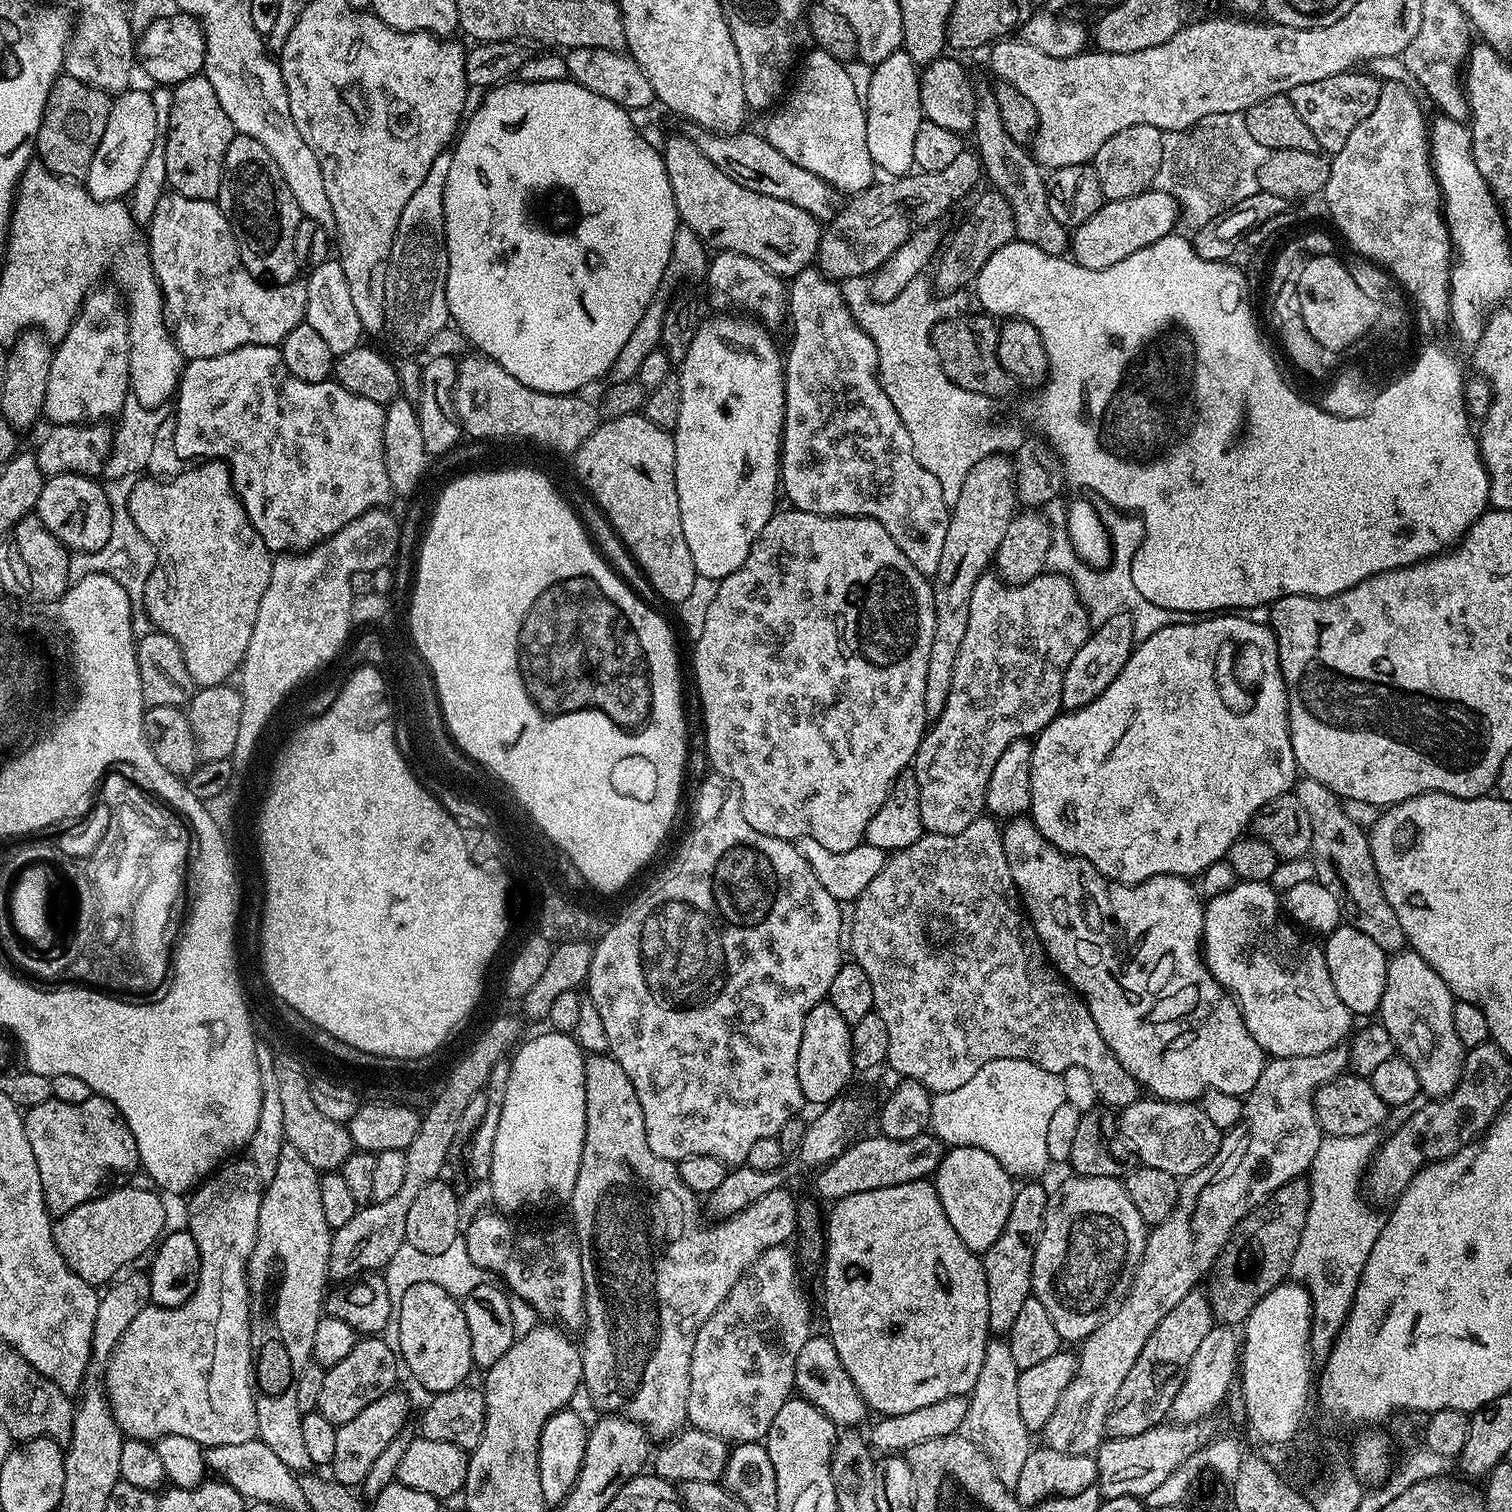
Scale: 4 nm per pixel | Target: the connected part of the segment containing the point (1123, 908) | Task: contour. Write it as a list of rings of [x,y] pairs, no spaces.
[[[1024,814],[1009,819],[1003,825],[1000,837],[1006,854],[1006,862],[1010,866],[1010,874],[1014,878],[1014,886],[1020,894],[1021,905],[1028,919],[1032,921],[1036,937],[1040,939],[1040,945],[1044,947],[1044,952],[1056,967],[1057,972],[1072,985],[1087,1004],[1106,1046],[1110,1046],[1118,1062],[1122,1062],[1122,1066],[1140,1083],[1141,1089],[1157,1100],[1179,1100],[1181,1102],[1199,1101],[1209,1090],[1241,1098],[1247,1096],[1254,1082],[1258,1082],[1258,1074],[1262,1074],[1266,1054],[1262,1046],[1254,1042],[1250,1030],[1246,1030],[1246,1022],[1242,1018],[1235,998],[1224,991],[1224,987],[1212,977],[1210,970],[1204,964],[1202,941],[1205,901],[1197,885],[1183,876],[1155,876],[1141,884],[1117,884],[1107,880],[1090,862],[1079,858],[1069,858],[1063,852],[1058,851],[1037,830],[1034,821]]]

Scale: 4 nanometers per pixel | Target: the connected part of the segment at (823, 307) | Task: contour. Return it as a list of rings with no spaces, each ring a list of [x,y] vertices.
[[[809,266],[799,272],[797,276],[791,277],[790,283],[787,285],[788,290],[788,316],[790,324],[792,320],[792,345],[788,348],[788,356],[783,357],[784,361],[784,434],[780,445],[780,483],[782,492],[788,495],[788,504],[798,509],[799,512],[813,512],[819,516],[869,516],[871,520],[877,520],[881,526],[888,531],[890,538],[894,538],[894,542],[898,546],[898,550],[902,550],[902,554],[906,554],[906,558],[910,558],[910,562],[919,572],[931,578],[938,570],[938,566],[942,559],[942,545],[946,542],[946,530],[948,529],[948,518],[950,515],[950,501],[942,498],[942,486],[938,482],[938,478],[934,474],[930,474],[930,470],[926,470],[926,466],[922,466],[922,462],[918,462],[918,458],[914,458],[914,442],[910,442],[910,430],[906,430],[906,426],[902,422],[902,418],[898,414],[898,410],[894,410],[894,402],[890,402],[890,398],[886,398],[886,390],[880,385],[880,373],[877,372],[878,354],[874,342],[866,334],[866,330],[862,330],[860,325],[856,323],[856,319],[852,316],[852,310],[849,301],[844,301],[844,292],[837,281],[832,280],[824,272],[816,266]]]

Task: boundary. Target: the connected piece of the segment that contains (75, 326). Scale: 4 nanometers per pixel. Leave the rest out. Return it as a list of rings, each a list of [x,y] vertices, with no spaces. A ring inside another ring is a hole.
[[[97,286],[88,293],[84,303],[80,306],[80,313],[76,315],[76,321],[68,327],[68,332],[55,345],[52,361],[50,362],[50,374],[46,378],[46,402],[43,415],[49,416],[52,424],[83,424],[85,422],[104,422],[107,416],[119,417],[123,410],[123,404],[130,398],[130,385],[128,382],[128,310],[121,293],[115,287],[103,288]]]

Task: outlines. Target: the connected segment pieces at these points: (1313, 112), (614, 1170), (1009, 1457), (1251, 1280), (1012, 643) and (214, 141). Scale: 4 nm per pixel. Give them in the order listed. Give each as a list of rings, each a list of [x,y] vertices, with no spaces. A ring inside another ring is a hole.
[[[1353,70],[1316,82],[1302,82],[1302,86],[1294,86],[1287,95],[1290,102],[1294,102],[1294,110],[1298,110],[1302,122],[1306,122],[1306,127],[1314,133],[1320,149],[1335,154],[1346,146],[1350,134],[1354,134],[1354,126],[1358,126],[1362,118],[1367,118],[1374,111],[1374,106],[1378,106],[1380,85],[1381,81],[1371,71]]]
[[[588,1054],[584,1058],[584,1073],[586,1074],[586,1134],[584,1135],[584,1145],[582,1146],[582,1162],[578,1166],[578,1182],[574,1182],[574,1190],[570,1197],[572,1203],[572,1221],[571,1227],[576,1233],[576,1241],[580,1247],[580,1257],[582,1258],[582,1282],[584,1283],[584,1324],[586,1327],[584,1332],[584,1344],[582,1343],[582,1351],[580,1357],[582,1358],[582,1370],[584,1371],[584,1379],[582,1381],[583,1387],[588,1388],[588,1392],[592,1395],[592,1400],[601,1409],[604,1414],[615,1414],[617,1416],[625,1416],[628,1420],[633,1420],[642,1425],[647,1430],[649,1437],[667,1438],[676,1435],[688,1424],[688,1399],[690,1398],[690,1358],[694,1354],[694,1342],[698,1338],[698,1330],[706,1322],[706,1318],[710,1318],[710,1314],[714,1314],[714,1310],[718,1310],[718,1306],[722,1306],[722,1302],[730,1294],[730,1290],[736,1285],[747,1272],[748,1267],[757,1260],[767,1248],[778,1248],[789,1243],[793,1239],[796,1231],[796,1207],[797,1197],[792,1197],[787,1192],[787,1187],[781,1186],[770,1190],[770,1194],[766,1194],[766,1198],[758,1198],[758,1202],[754,1202],[750,1206],[746,1206],[746,1210],[742,1210],[727,1218],[717,1219],[715,1222],[708,1222],[712,1224],[704,1225],[700,1221],[700,1212],[702,1216],[702,1204],[695,1192],[690,1190],[690,1186],[686,1186],[686,1182],[682,1182],[682,1178],[678,1174],[676,1164],[666,1158],[658,1158],[658,1154],[654,1154],[654,1150],[650,1150],[650,1142],[646,1142],[646,1122],[642,1118],[642,1106],[638,1102],[638,1094],[634,1094],[634,1086],[630,1086],[630,1078],[626,1078],[626,1070],[622,1070],[622,1066],[618,1066],[618,1062],[610,1054]]]
[[[989,1339],[982,1358],[982,1370],[978,1370],[978,1382],[967,1397],[968,1413],[962,1425],[968,1439],[982,1449],[990,1466],[994,1466],[994,1474],[998,1474],[1010,1489],[1015,1489],[1022,1465],[1034,1447],[1033,1433],[1029,1432],[1026,1422],[1022,1422],[1022,1414],[1018,1410],[1020,1370],[1014,1362],[1014,1354],[1010,1354],[1007,1339]]]
[[[1307,1179],[1292,1180],[1282,1186],[1277,1192],[1272,1193],[1264,1203],[1258,1205],[1253,1212],[1248,1212],[1242,1222],[1230,1234],[1226,1246],[1220,1251],[1207,1281],[1206,1295],[1212,1304],[1212,1315],[1221,1324],[1229,1326],[1243,1325],[1248,1319],[1250,1310],[1274,1290],[1274,1286],[1285,1283],[1292,1267],[1294,1250],[1298,1250],[1298,1238],[1302,1238],[1302,1226],[1306,1226],[1306,1214],[1310,1206],[1310,1186]]]
[[[989,570],[978,578],[978,582],[974,582],[974,592],[970,594],[970,618],[966,621],[966,634],[962,638],[958,658],[954,658],[954,682],[950,682],[950,694],[946,698],[946,706],[940,717],[931,721],[930,727],[925,731],[914,761],[914,771],[918,782],[918,810],[925,833],[933,832],[947,836],[958,834],[966,830],[966,826],[970,826],[974,818],[981,816],[985,811],[986,786],[990,782],[990,774],[998,758],[1002,758],[1002,750],[1006,750],[1006,746],[1010,746],[1010,742],[1014,739],[1035,737],[1052,719],[1060,715],[1062,678],[1066,678],[1066,666],[1070,666],[1070,658],[1074,658],[1074,654],[1078,654],[1078,650],[1086,642],[1089,631],[1088,607],[1076,593],[1076,587],[1066,577],[1059,576],[1057,572],[1045,571],[1025,584],[1006,584],[996,575],[995,571]]]
[[[201,74],[178,82],[172,88],[172,101],[166,131],[162,143],[166,154],[167,187],[186,198],[216,200],[222,186],[222,166],[226,162],[226,150],[238,135],[230,122],[214,86]]]

